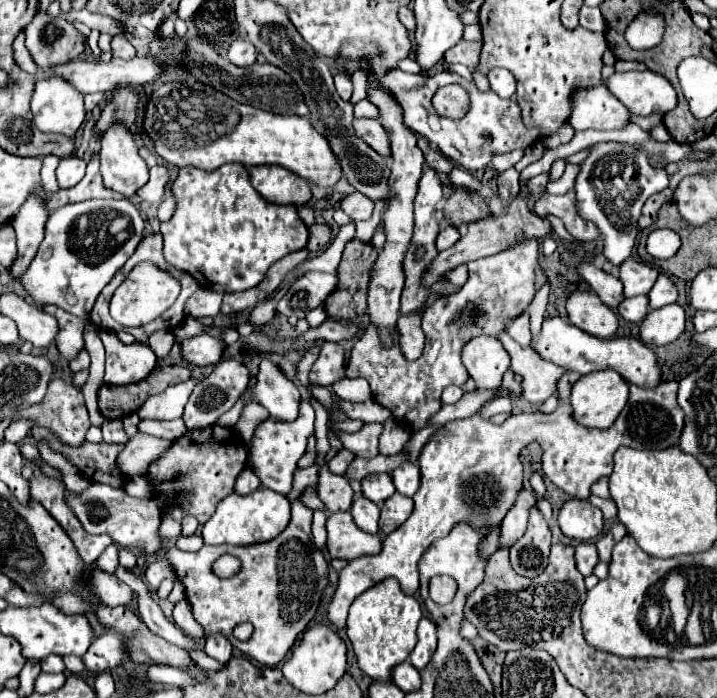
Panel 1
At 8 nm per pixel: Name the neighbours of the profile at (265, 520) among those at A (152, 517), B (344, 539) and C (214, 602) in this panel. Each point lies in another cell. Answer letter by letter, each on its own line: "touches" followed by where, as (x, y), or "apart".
A: apart
B: apart
C: touches (257, 542)

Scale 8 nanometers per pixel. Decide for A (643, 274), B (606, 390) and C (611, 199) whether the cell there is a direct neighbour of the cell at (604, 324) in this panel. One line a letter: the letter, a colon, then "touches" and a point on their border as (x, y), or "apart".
A: apart
B: apart
C: apart

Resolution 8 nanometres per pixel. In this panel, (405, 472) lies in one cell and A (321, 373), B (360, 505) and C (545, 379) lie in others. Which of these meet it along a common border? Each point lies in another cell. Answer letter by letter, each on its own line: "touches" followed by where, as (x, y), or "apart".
A: apart
B: apart
C: apart

